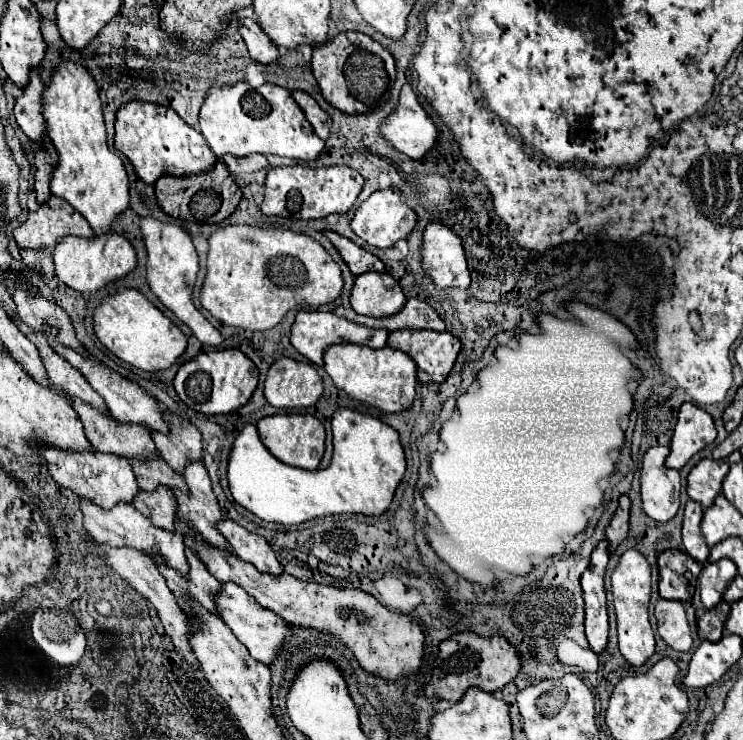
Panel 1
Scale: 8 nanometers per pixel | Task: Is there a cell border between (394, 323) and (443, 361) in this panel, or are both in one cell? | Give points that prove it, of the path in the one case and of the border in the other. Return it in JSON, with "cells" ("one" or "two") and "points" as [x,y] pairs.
{"cells":"two","points":[[388,332],[400,331],[401,329],[433,330],[438,332],[445,332],[446,330]]}

